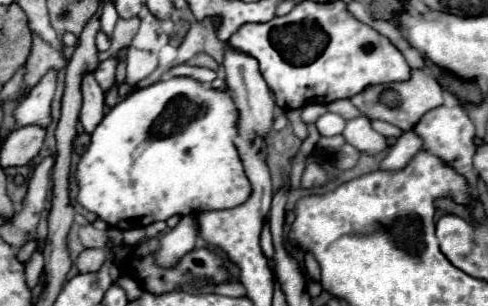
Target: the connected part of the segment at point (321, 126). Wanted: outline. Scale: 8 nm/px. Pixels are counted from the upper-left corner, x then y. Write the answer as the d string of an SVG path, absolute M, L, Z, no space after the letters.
M324 113L324 115L316 121L316 129L318 129L318 133L324 135L324 137L332 137L332 135L342 133L342 131L344 131L344 125L346 125L346 121L344 121L340 115L336 115L336 113Z

